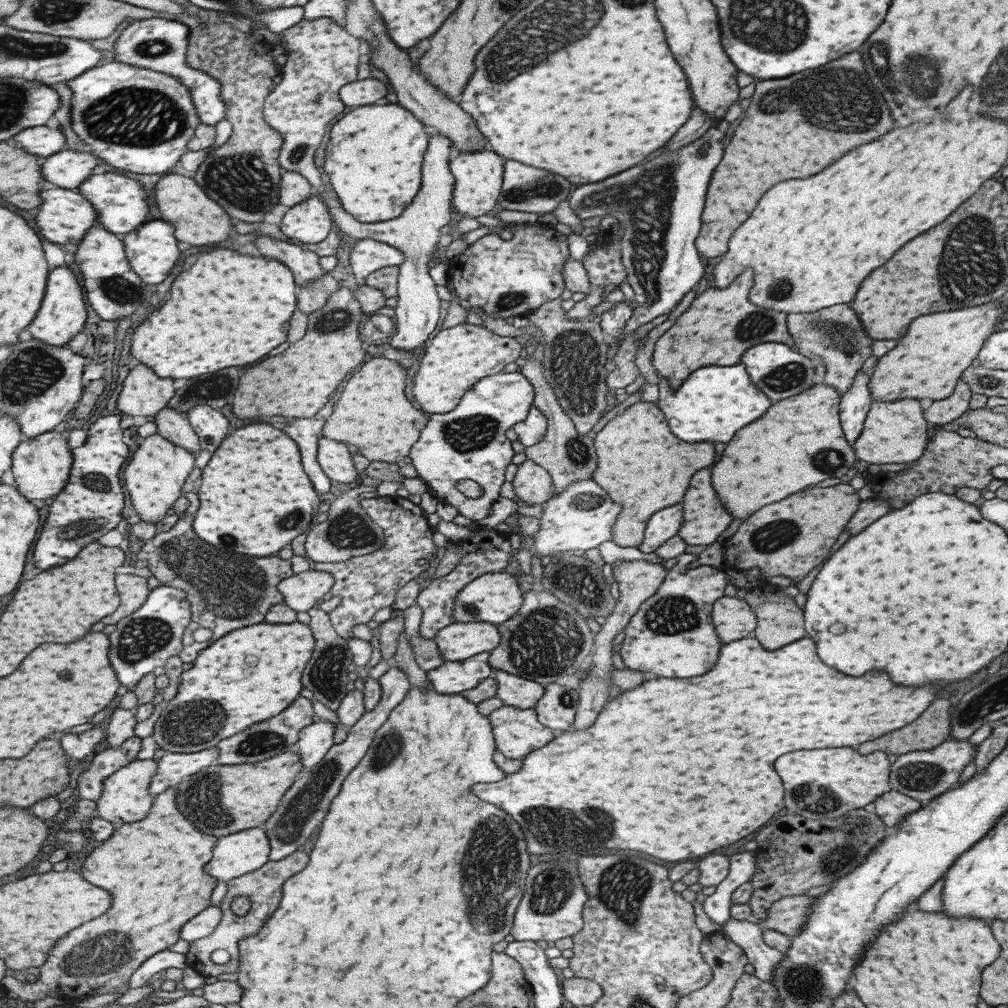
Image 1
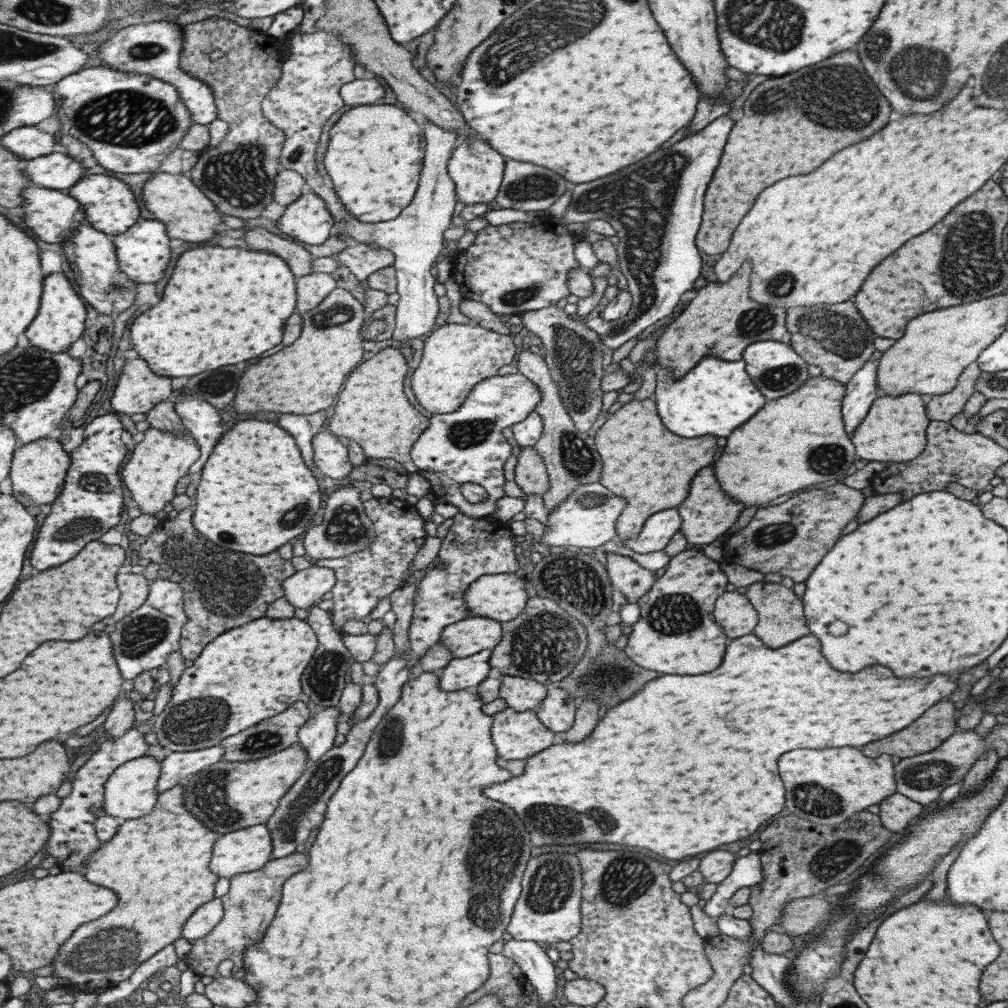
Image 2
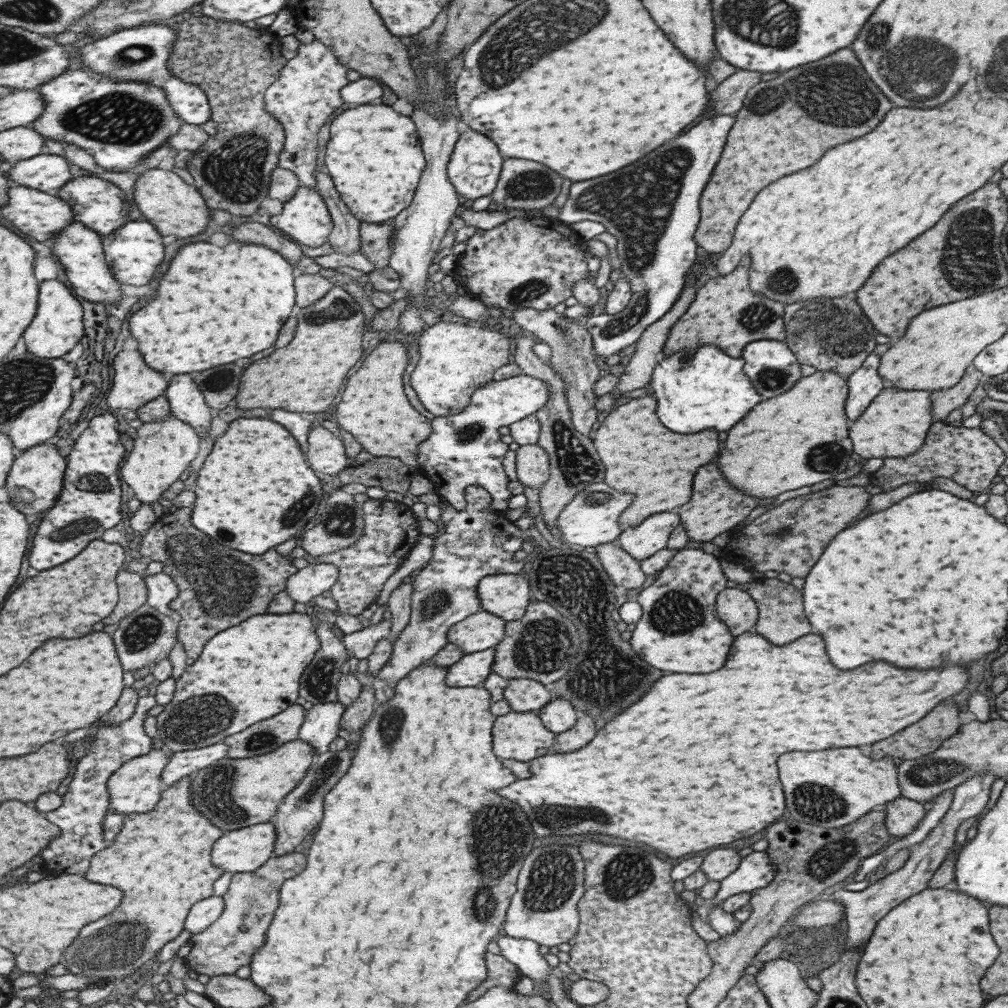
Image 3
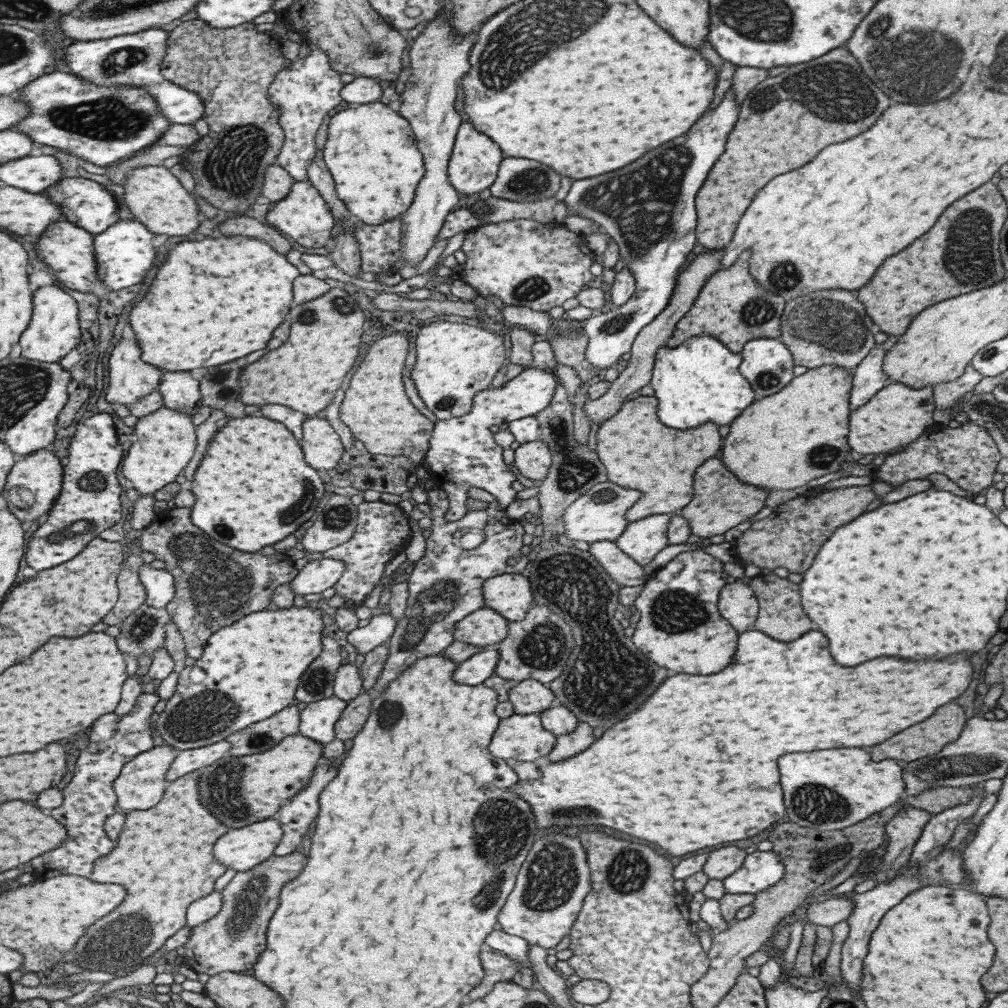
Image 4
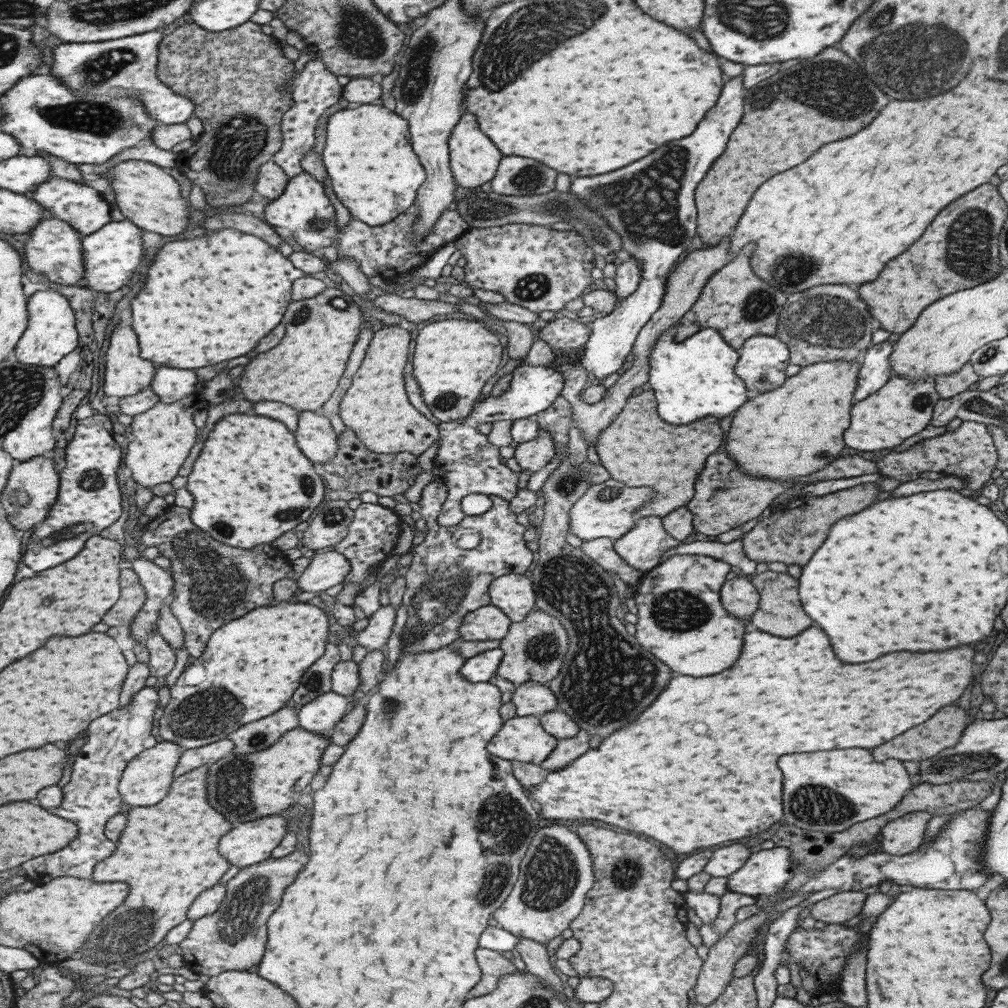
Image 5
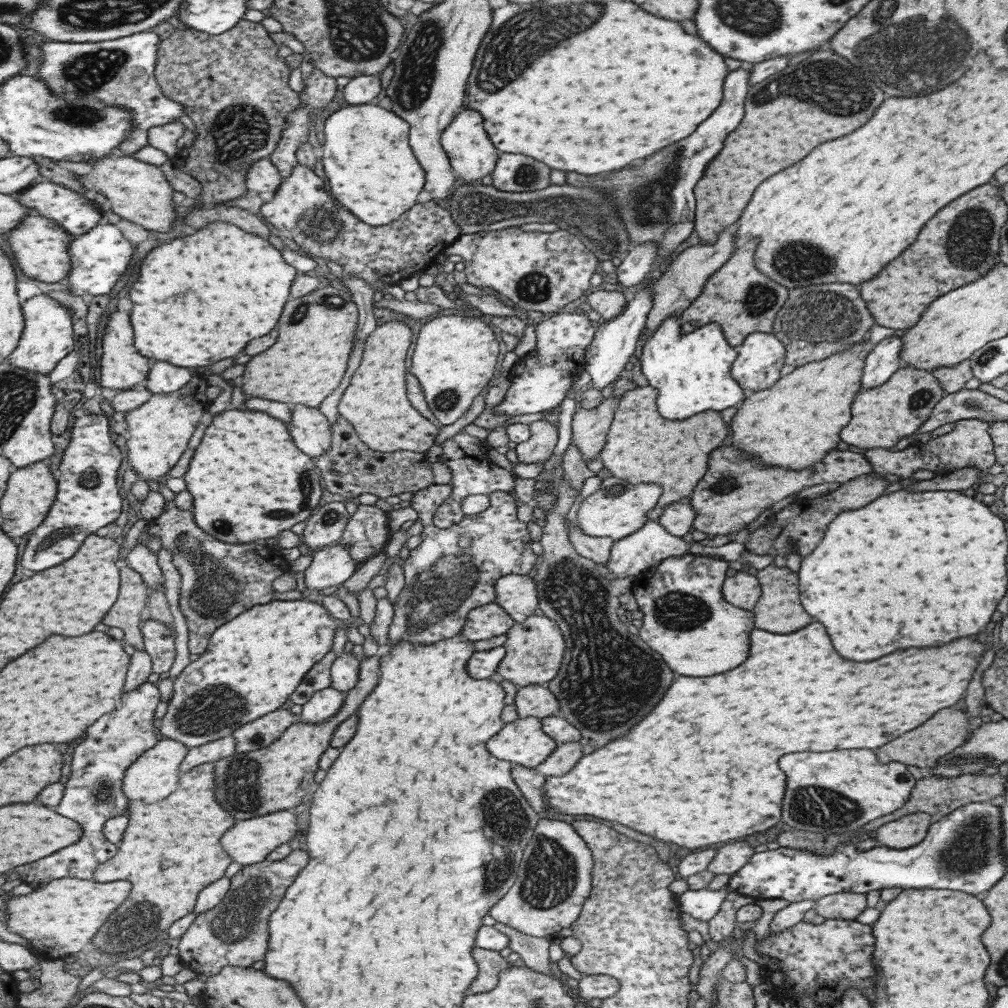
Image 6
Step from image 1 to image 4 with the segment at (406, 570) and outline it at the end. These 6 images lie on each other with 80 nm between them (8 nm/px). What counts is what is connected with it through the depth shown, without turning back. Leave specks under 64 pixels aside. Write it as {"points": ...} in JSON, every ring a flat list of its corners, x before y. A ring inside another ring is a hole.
{"points":[[380,500,358,504,356,525,351,538,321,554,325,558,340,560,345,565,343,575,331,592,343,599,343,608,355,612,363,604,363,600,373,590,375,580,381,578,385,564,407,547,409,533,407,516,397,504,383,503]]}

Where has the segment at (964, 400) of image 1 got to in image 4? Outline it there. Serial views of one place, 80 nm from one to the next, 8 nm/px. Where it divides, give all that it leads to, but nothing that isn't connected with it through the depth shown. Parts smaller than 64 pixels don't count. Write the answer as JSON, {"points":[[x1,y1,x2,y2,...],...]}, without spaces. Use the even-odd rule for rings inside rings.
{"points":[[967,363,961,377,932,386,934,408,941,410,954,406,960,396,972,390,981,379,981,375,972,368,970,363]]}

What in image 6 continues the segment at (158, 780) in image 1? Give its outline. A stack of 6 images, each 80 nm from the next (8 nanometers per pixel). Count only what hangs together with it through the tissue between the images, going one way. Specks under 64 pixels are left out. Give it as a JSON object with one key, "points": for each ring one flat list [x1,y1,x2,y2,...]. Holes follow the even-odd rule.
{"points":[[233,735,190,749,181,765,182,773,207,762,217,762,236,753,237,739]]}

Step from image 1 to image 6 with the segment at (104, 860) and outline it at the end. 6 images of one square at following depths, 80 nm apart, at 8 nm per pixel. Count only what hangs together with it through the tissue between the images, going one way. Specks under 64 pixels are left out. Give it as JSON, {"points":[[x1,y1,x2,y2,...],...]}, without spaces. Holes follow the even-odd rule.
{"points":[[202,764,189,772,182,773,181,777,179,790,173,796,169,796,169,800,161,800,161,804,130,803,131,824,121,842,121,852,96,870,97,882,113,882,113,880,133,882,133,896,129,896,129,900,125,900,125,904,109,917,94,938,93,946,100,951,117,955,134,948,136,950,146,946,147,942,157,940,173,923,193,911,201,890,216,880,223,879,227,868,233,864,233,857,225,852,221,838,231,826,237,824,237,820,217,802,215,764]]}

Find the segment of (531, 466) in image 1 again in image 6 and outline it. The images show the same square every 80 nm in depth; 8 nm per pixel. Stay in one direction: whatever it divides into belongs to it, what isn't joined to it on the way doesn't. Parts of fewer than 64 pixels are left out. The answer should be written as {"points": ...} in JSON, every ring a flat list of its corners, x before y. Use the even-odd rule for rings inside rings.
{"points":[[545,419,528,424,529,438,514,447,518,462,531,464,547,460,555,448,557,426]]}

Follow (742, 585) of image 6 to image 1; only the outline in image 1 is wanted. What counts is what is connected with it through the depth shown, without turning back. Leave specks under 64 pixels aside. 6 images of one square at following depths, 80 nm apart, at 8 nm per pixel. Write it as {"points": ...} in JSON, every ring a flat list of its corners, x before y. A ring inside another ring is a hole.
{"points":[[741,594,733,596,721,596,712,605,711,624,717,632,717,638,721,642,731,642,735,638,753,637,756,627,755,614,745,604]]}

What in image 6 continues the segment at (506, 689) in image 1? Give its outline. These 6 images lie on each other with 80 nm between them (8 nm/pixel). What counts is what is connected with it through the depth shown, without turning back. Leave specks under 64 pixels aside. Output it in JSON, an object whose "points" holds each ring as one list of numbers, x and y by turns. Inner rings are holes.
{"points":[[545,685,518,687,512,703,519,719,533,716,541,720,559,713,557,699]]}

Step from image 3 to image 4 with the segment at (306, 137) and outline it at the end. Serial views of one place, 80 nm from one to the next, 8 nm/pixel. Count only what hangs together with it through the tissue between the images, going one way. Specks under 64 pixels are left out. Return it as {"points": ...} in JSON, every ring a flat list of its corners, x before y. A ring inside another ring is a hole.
{"points":[[323,48,311,49,303,59,293,61,290,68,280,72,269,89,269,100,281,112,280,124,285,130,284,147,278,156,278,164,296,181,309,179,309,164,317,154,317,132,329,112,339,105,341,80,339,72,331,67,330,56]]}

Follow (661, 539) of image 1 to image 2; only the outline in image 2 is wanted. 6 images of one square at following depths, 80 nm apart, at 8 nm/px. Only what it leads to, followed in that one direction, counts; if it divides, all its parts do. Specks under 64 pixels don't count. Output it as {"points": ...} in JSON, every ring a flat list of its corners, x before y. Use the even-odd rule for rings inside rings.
{"points":[[675,508,654,512,642,524,637,537,625,539,622,546,638,552,647,554,647,552,657,552,669,542,671,535,680,528,681,517,677,514]]}

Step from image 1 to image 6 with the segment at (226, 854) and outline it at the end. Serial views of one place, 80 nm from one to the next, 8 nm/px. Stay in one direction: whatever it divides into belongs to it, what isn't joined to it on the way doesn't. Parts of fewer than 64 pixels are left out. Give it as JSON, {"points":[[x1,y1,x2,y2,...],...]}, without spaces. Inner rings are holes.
{"points":[[289,810,277,811,265,816,251,818,245,822,239,822,235,828,231,828,225,834,225,850,231,854,233,860,244,867,263,862,274,851,277,851,282,844,289,843,295,839,295,834,299,830,299,820,293,812]]}

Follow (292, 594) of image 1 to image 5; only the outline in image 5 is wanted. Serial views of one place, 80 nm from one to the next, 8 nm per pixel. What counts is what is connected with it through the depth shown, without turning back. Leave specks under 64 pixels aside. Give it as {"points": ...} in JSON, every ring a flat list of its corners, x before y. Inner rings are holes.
{"points":[[330,549,324,553,317,552,307,569,297,578,299,590,314,594,323,591,331,593,331,586,339,586,339,582,349,574,350,567,349,560,340,552]]}

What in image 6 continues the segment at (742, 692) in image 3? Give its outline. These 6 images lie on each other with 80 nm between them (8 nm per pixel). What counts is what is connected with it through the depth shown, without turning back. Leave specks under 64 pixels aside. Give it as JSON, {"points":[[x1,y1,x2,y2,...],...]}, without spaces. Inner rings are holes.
{"points":[[811,622,805,628,801,628,799,632,791,632,789,636,753,630,749,636,749,644,751,644,749,656,741,666,737,666,721,676,705,676,705,678,681,676,681,678,677,678,669,686,669,690,663,694,659,704,641,722,637,722,625,736,611,740,603,748,583,756,569,770,569,774,545,777,542,790,543,797,547,797,549,806,546,810,557,812,557,814,559,812,575,816,583,814,583,816,603,818,603,820,615,820,627,828,649,834,663,842,673,842,679,848,686,849,709,846,709,844,727,842,733,838,763,832,763,830,775,826,781,816,779,806,781,806,781,798,783,798,785,776,777,766,779,756,783,756,787,752,805,752,805,750,827,752,827,750,847,750,847,748,879,748,879,746,891,742,893,738,901,736,903,732,909,732,915,726,923,724,937,710,949,708,951,704,955,704,961,698,961,694,965,692,965,688,971,680,971,674,975,672,975,666,979,664,979,656,983,654,983,644,979,644,975,638,959,638,949,644,937,646,935,650,933,648,927,648,927,650,925,648,907,648,907,650,899,650,899,652,881,656,879,660,873,660,873,662,851,662,851,660,843,660,841,656,837,656,837,652,831,648,831,642,829,642,823,626,817,622]]}

